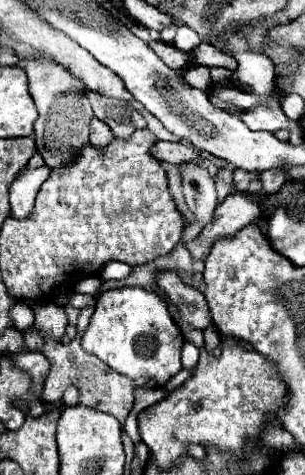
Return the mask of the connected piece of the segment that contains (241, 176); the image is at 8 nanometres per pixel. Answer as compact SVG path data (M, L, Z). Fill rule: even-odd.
M236 169L234 171L234 189L240 193L258 193L262 189L260 175L254 171Z

